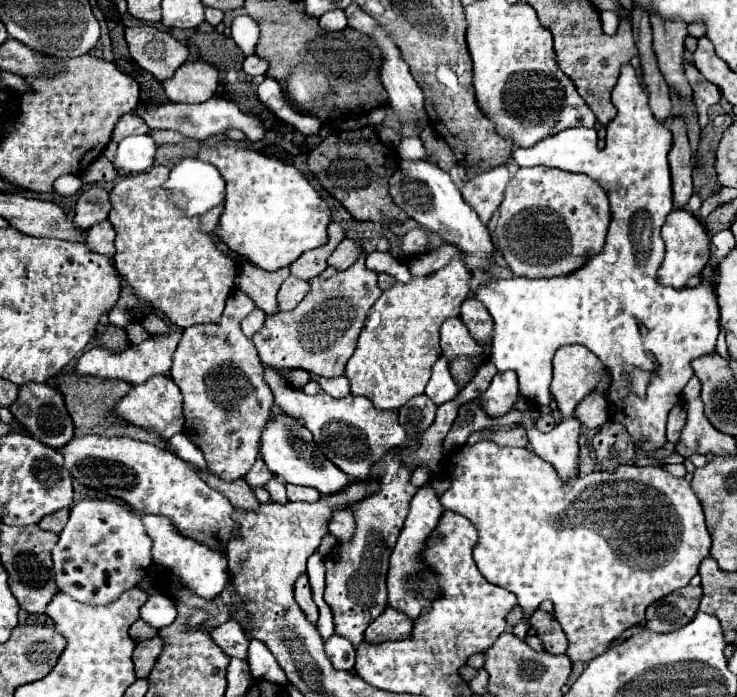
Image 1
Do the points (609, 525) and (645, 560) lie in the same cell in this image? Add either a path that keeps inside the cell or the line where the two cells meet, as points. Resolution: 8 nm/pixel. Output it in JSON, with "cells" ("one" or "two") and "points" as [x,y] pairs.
{"cells":"one","points":[[627,546]]}

